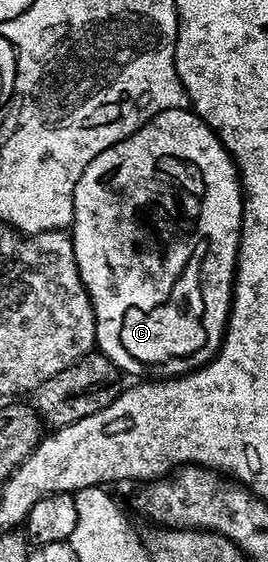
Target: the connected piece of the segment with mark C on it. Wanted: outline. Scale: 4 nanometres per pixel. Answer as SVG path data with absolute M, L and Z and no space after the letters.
M190 108L162 110L157 116L150 118L144 126L133 131L125 140L105 148L105 152L101 152L97 156L93 156L93 160L89 160L85 172L81 172L81 180L77 180L77 188L73 192L73 220L69 227L69 233L71 235L71 243L75 249L75 255L77 256L79 275L93 304L93 312L95 313L95 345L98 353L105 355L124 375L132 374L135 377L132 379L135 380L150 379L152 376L158 375L155 374L158 370L160 370L160 375L163 378L180 378L182 374L192 374L193 371L201 369L205 363L210 362L219 353L219 348L223 345L223 336L227 332L227 318L231 314L231 296L235 293L235 265L239 259L239 233L241 232L242 223L243 188L239 180L239 172L235 169L235 162L231 158L231 153L223 147L221 140L202 122L199 115Z

